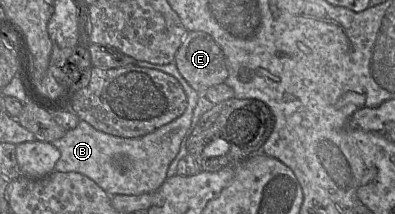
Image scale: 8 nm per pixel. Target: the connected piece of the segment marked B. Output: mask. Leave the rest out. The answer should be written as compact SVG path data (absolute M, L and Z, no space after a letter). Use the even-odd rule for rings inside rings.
M125 55L123 63L124 65L135 65L159 70L176 78L186 94L187 106L184 113L175 120L139 138L122 138L106 134L96 130L87 122L80 120L74 129L66 131L62 138L51 142L60 152L60 158L55 164L54 171L83 174L93 180L109 196L118 194L139 195L157 191L162 186L167 179L169 165L177 156L181 143L191 126L193 110L199 99L199 93L183 78L174 62L159 65ZM117 154L128 156L130 159L129 169L115 170L113 157Z

